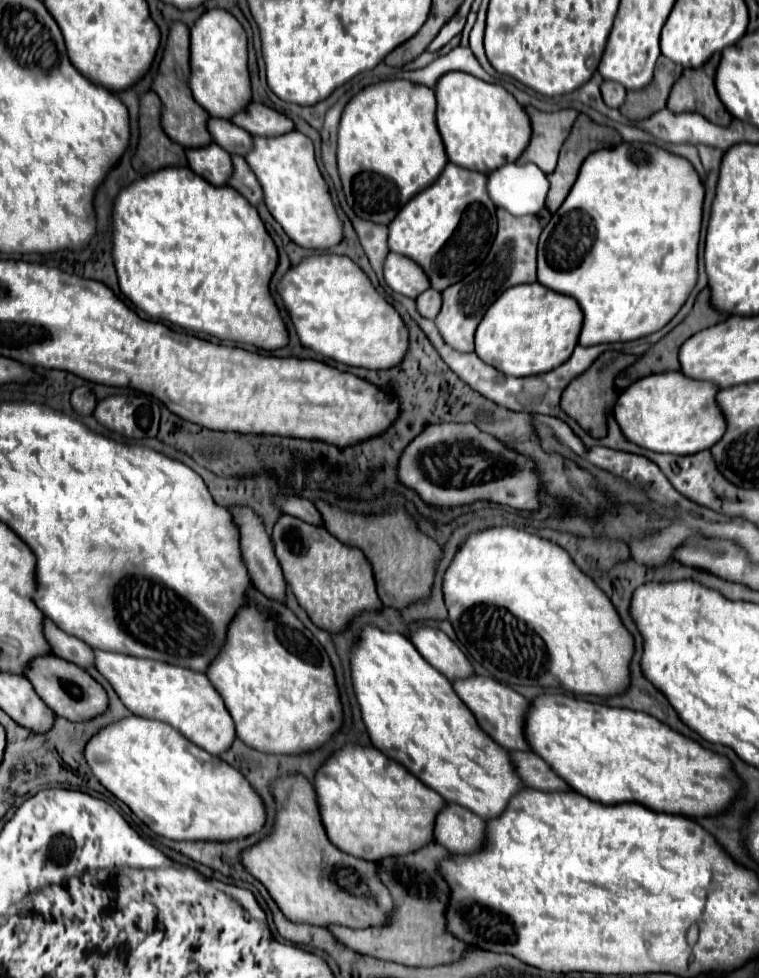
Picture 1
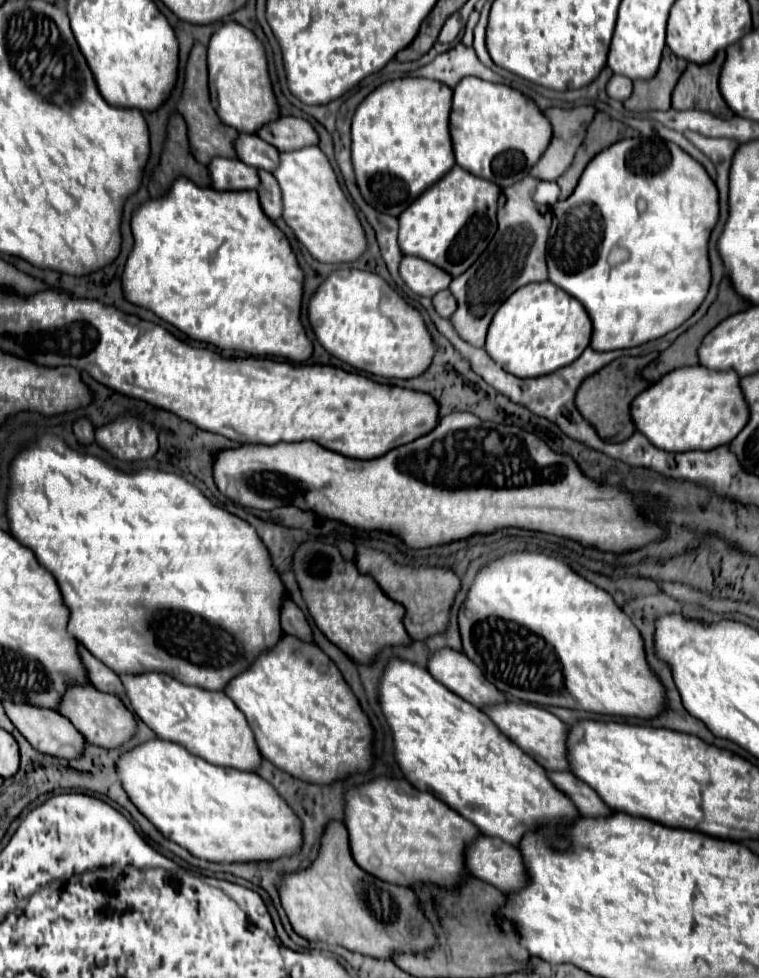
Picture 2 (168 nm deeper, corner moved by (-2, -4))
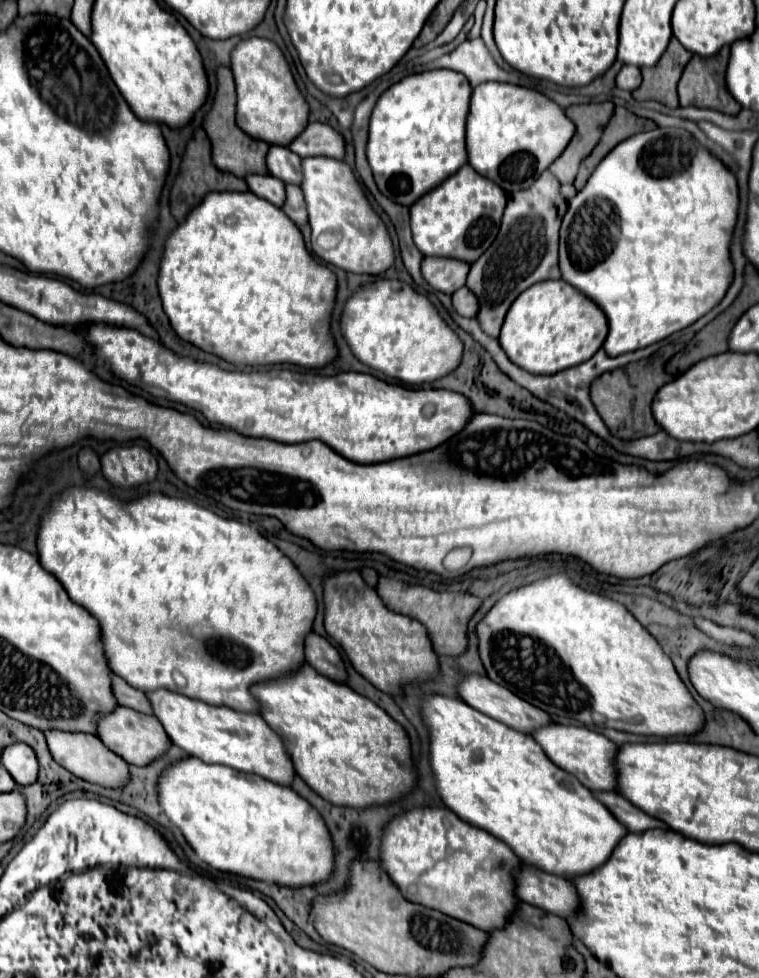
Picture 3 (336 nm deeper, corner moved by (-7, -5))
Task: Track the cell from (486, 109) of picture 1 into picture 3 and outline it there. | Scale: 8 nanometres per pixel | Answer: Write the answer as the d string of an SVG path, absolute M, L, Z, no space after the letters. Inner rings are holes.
M483 82L473 88L467 114L467 160L505 192L529 188L563 152L573 134L575 126L563 108L531 88L501 82Z

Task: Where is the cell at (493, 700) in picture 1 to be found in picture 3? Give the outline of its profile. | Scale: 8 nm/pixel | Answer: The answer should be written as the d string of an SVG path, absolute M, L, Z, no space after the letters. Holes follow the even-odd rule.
M549 722L545 726L535 728L531 732L531 736L543 748L543 752L547 754L547 758L553 764L557 764L561 770L573 774L585 788L589 788L589 790L615 790L615 770L611 766L613 766L613 756L615 756L617 746L611 740L607 740L603 734L597 734L597 732L589 730L587 726L565 726L565 724Z

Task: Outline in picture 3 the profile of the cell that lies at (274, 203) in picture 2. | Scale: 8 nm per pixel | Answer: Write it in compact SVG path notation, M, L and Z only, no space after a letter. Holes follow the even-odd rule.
M285 184L285 202L283 202L281 210L283 210L297 226L307 224L307 210L305 210L305 202L303 202L303 194L301 194L301 188L299 188L299 186L295 186L295 184Z

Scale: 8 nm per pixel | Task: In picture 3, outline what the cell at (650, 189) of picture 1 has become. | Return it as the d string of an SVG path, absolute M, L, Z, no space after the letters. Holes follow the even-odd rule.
M655 128L651 132L641 132L635 134L621 144L617 144L595 168L591 178L587 180L585 188L577 192L575 198L569 200L567 212L563 216L561 232L559 232L559 268L561 268L561 278L577 288L581 294L587 298L595 300L595 304L605 312L607 322L609 322L609 334L605 338L603 350L609 356L619 356L625 352L633 352L639 348L645 348L649 344L655 344L673 332L679 332L693 322L697 322L701 316L705 316L715 304L721 302L725 296L731 278L733 278L733 264L729 260L729 242L731 242L731 232L737 222L737 208L739 208L739 190L737 190L737 180L735 176L723 166L721 160L717 160L713 154L709 154L689 132L683 128ZM617 224L619 234L617 238L611 238L611 226Z

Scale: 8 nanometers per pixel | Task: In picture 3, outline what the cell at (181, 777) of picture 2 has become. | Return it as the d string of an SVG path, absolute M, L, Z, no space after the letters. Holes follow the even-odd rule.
M187 756L169 764L157 778L157 796L163 814L179 828L195 854L215 870L241 874L255 880L285 886L307 886L325 880L333 866L331 836L319 812L289 786L269 782L257 774L245 774L219 764L205 764Z

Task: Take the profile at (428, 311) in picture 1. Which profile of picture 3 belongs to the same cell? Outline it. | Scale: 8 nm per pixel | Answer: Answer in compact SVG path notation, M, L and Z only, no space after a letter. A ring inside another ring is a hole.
M459 288L453 298L453 310L459 314L459 316L467 316L467 318L473 318L477 314L477 300L475 296L467 290L467 288Z

